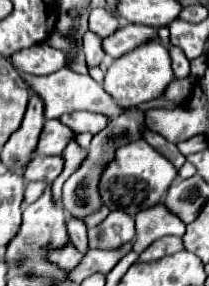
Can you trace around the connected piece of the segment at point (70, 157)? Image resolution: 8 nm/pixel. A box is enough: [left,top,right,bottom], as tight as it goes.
[53,140,87,200]

